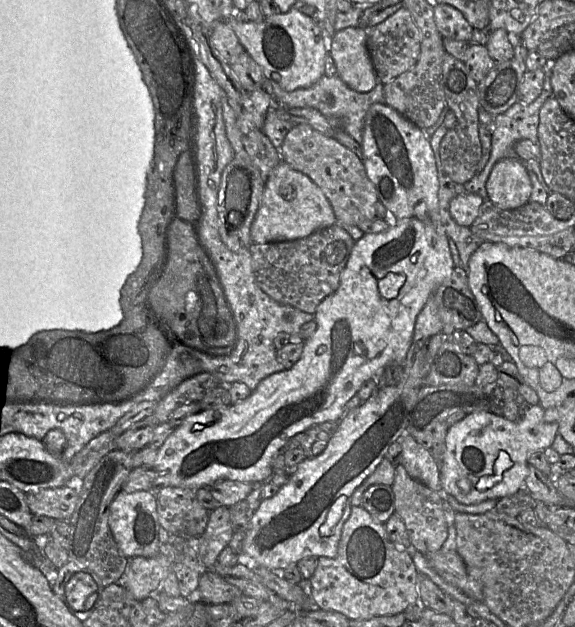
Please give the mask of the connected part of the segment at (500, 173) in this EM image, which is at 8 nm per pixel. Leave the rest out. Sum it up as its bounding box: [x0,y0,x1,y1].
[486,157,532,209]

